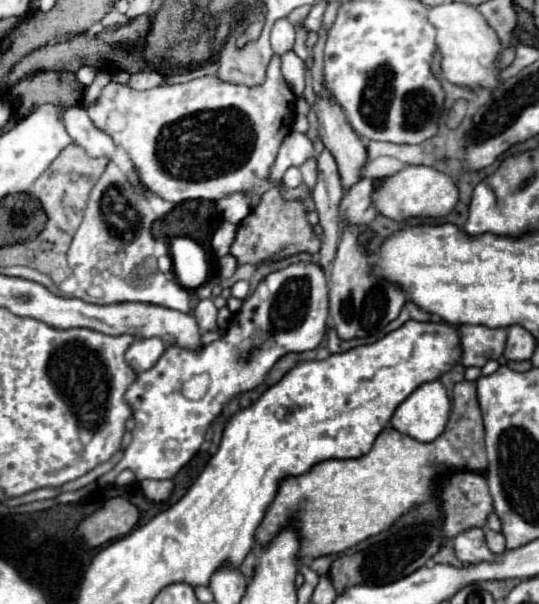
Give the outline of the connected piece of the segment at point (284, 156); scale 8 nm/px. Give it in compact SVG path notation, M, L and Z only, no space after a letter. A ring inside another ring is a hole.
M292 131L292 133L284 139L284 143L282 143L282 147L280 147L280 153L278 153L278 157L276 157L276 163L274 163L274 167L272 167L270 177L280 181L282 175L284 175L284 171L286 171L288 167L292 167L292 165L300 167L308 157L314 157L312 141L310 141L304 133Z

